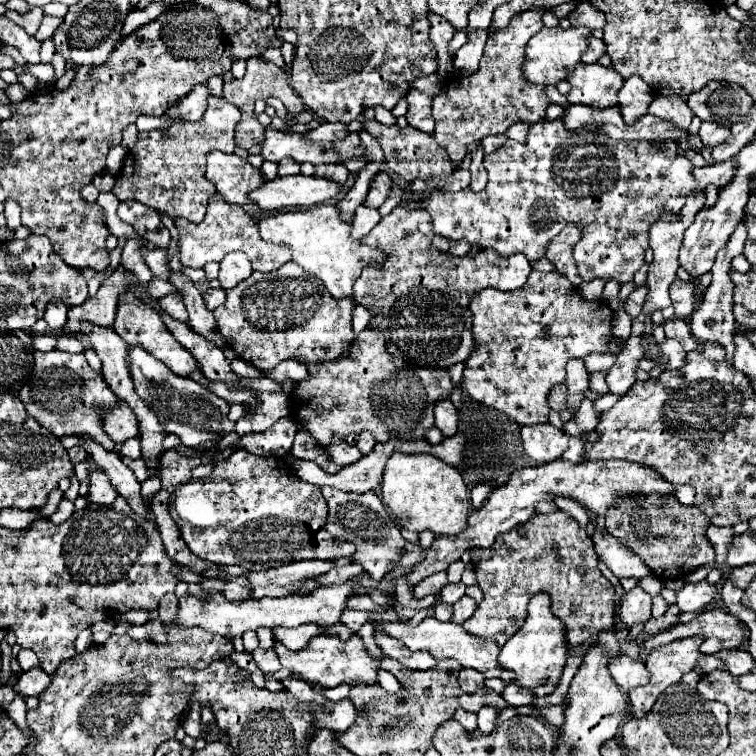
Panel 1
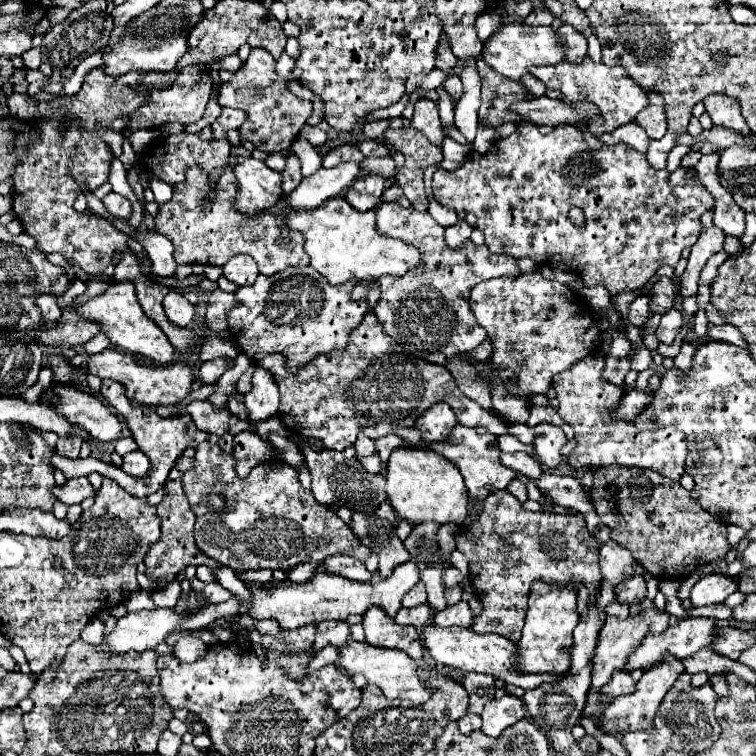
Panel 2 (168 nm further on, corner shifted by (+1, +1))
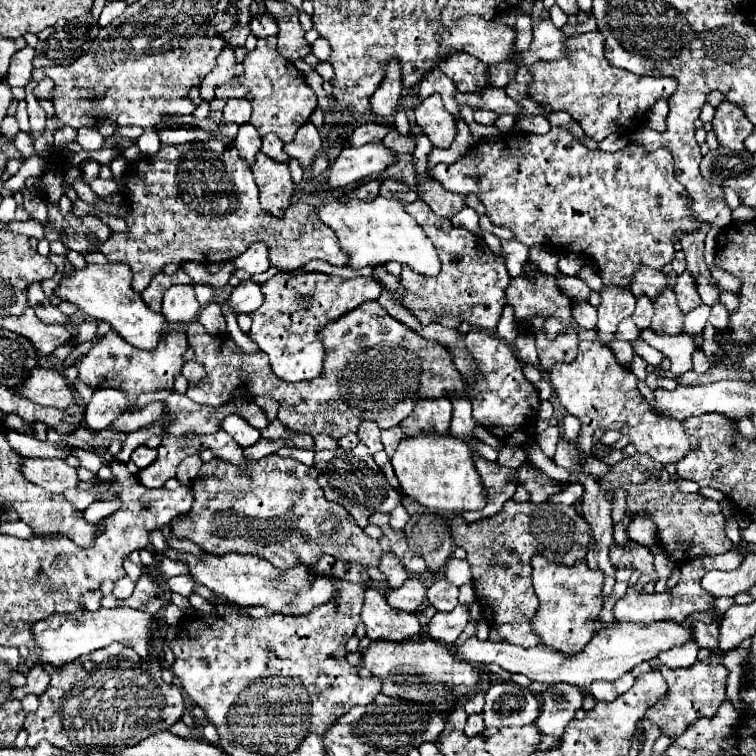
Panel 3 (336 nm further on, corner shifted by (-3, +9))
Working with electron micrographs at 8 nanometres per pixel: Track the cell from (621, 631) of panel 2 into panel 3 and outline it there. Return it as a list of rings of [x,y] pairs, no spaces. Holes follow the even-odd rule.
[[[731,549],[723,555],[717,555],[717,557],[695,557],[691,561],[687,561],[683,565],[683,573],[681,573],[681,579],[675,587],[667,589],[665,593],[637,593],[635,587],[627,587],[627,593],[615,603],[615,623],[637,623],[637,625],[651,625],[655,621],[663,621],[663,619],[669,619],[669,621],[675,621],[675,623],[683,623],[689,615],[693,613],[705,613],[705,611],[711,611],[715,609],[713,601],[715,601],[715,595],[711,595],[709,591],[705,591],[701,587],[701,579],[707,571],[713,571],[713,569],[725,569],[725,571],[733,571],[741,565],[743,561],[743,553],[739,549]]]

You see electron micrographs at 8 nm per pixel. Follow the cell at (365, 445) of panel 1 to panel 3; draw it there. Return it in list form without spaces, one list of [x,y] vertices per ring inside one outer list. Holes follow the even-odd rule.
[[[363,421],[359,425],[359,431],[357,431],[359,439],[369,447],[369,455],[375,455],[377,451],[383,449],[383,443],[381,443],[381,429],[377,427],[377,423],[371,423],[371,421]]]

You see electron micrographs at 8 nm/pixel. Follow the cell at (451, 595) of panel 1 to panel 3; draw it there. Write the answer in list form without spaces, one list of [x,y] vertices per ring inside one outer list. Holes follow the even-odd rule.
[[[437,579],[427,589],[427,601],[439,611],[451,611],[457,605],[457,593],[459,589],[453,583],[449,583],[447,579]]]

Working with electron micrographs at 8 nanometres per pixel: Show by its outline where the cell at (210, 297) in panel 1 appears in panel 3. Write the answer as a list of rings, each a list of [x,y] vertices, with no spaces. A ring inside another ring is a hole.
[[[241,281],[237,287],[233,287],[229,299],[225,301],[235,313],[251,313],[255,311],[263,301],[263,293],[257,283],[253,281]]]

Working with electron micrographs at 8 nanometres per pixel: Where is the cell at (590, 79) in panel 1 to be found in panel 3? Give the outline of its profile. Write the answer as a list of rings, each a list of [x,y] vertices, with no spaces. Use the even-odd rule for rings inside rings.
[[[599,31],[583,33],[583,35],[573,35],[565,39],[565,57],[557,61],[537,61],[529,67],[533,81],[527,89],[527,95],[539,103],[539,105],[549,105],[553,111],[565,111],[569,113],[585,131],[585,135],[593,141],[603,141],[611,133],[619,133],[621,129],[633,127],[633,121],[643,121],[645,115],[659,99],[669,99],[677,91],[677,81],[673,77],[643,77],[635,75],[623,69],[613,67],[605,55],[603,55],[603,45],[601,45],[603,35]]]

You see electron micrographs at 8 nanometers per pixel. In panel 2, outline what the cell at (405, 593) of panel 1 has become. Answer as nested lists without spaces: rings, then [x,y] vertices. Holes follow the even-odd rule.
[[[427,603],[419,605],[419,607],[413,607],[413,609],[405,609],[401,607],[395,615],[395,621],[401,623],[401,625],[415,625],[415,627],[421,627],[429,621],[429,615],[431,615],[431,609]]]

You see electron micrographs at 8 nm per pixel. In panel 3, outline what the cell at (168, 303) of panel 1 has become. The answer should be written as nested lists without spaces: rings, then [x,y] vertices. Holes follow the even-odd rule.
[[[173,285],[163,295],[161,313],[171,323],[191,323],[199,315],[199,309],[193,285]]]

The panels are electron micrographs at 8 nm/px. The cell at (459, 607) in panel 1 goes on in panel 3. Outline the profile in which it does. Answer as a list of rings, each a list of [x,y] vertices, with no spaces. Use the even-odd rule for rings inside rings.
[[[458,604],[452,611],[438,611],[435,613],[423,633],[427,637],[435,639],[435,641],[443,641],[448,645],[454,645],[455,641],[463,633],[467,621],[469,621],[467,605]]]

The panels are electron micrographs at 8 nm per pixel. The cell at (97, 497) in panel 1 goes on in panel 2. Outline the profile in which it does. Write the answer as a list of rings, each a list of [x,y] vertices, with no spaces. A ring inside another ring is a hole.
[[[87,477],[69,479],[61,489],[59,489],[59,487],[55,487],[55,489],[53,489],[53,495],[55,495],[59,501],[67,503],[67,505],[81,503],[83,499],[93,497],[95,493],[97,493],[97,491],[95,491],[95,487],[89,483],[89,479],[87,479]]]

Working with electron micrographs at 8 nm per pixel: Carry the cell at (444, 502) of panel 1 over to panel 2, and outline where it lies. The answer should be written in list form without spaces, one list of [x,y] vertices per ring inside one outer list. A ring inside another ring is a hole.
[[[395,449],[387,463],[385,489],[393,511],[413,525],[427,521],[435,521],[439,525],[463,525],[469,517],[469,495],[459,469],[433,451]]]

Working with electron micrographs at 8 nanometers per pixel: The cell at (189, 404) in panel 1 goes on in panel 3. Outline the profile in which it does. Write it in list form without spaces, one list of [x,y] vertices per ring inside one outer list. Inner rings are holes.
[[[229,415],[223,421],[223,429],[237,441],[237,445],[241,447],[251,447],[259,441],[259,431],[255,427],[251,427],[243,417],[239,415]]]

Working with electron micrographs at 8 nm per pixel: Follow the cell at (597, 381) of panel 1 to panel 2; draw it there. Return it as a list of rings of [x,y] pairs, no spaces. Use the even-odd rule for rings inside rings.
[[[605,357],[605,369],[603,369],[603,379],[613,383],[613,385],[621,385],[627,371],[629,371],[629,361],[623,359],[615,359],[615,357]]]

